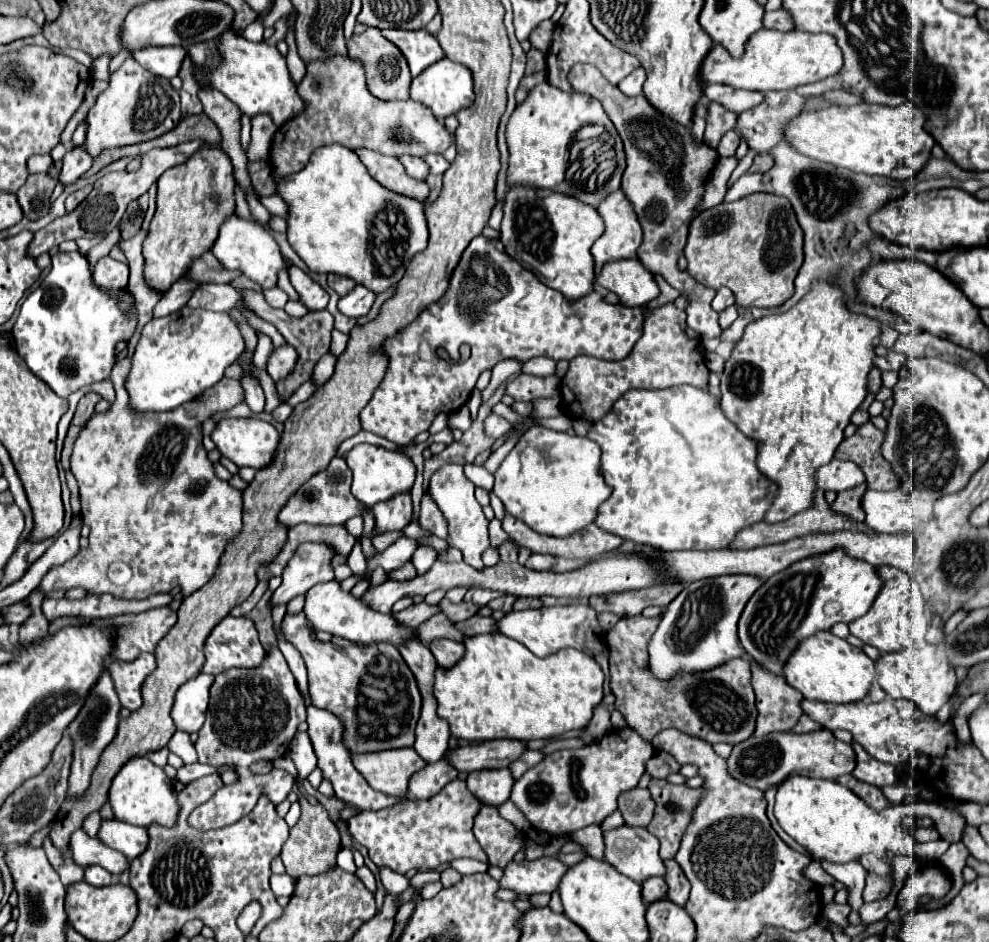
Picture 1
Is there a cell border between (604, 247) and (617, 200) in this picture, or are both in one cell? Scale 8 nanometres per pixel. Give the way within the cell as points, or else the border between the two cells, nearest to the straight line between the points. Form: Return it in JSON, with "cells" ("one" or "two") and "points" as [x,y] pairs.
{"cells":"one","points":[[606,240],[610,217]]}

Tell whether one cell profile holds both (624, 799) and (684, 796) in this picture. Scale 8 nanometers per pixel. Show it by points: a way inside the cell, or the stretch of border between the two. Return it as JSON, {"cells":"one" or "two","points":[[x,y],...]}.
{"cells":"two","points":[[647,827],[651,823],[652,817],[655,815],[656,808],[655,801],[652,801],[651,791],[648,791],[648,788]]}

